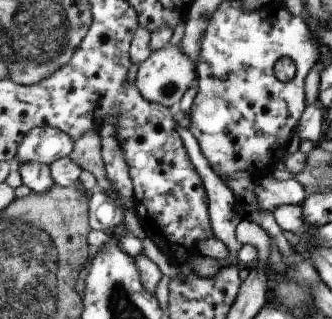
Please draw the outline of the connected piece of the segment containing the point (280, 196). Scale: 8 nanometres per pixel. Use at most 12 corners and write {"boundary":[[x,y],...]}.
{"boundary":[[266,174],[254,183],[260,210],[301,204],[305,194],[296,179]]}

